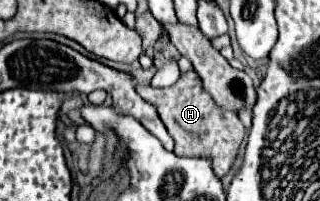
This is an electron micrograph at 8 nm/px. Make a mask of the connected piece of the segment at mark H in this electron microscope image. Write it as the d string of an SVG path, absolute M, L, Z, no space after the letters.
M195 69L181 73L179 81L171 87L155 89L151 85L137 85L135 89L145 101L149 101L157 109L161 121L165 123L167 131L175 139L177 155L183 155L183 157L209 155L217 177L223 177L229 173L229 169L237 157L237 149L245 137L245 127L239 121L235 111L217 107L213 97L203 89L201 77L197 75Z

